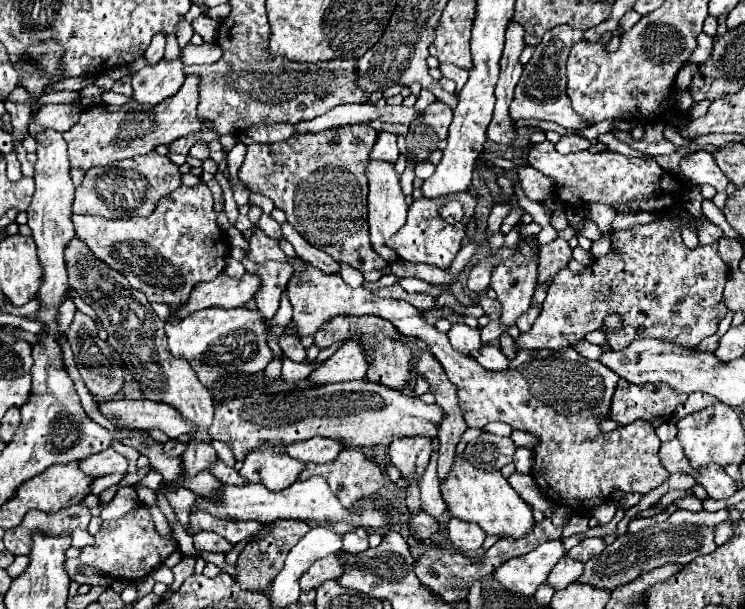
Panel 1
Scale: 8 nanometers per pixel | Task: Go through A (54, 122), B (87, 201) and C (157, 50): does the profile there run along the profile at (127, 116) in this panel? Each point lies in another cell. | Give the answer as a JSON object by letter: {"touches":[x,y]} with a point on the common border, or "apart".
{"A":{"touches":[76,123]},"B":{"touches":[119,160]},"C":"apart"}

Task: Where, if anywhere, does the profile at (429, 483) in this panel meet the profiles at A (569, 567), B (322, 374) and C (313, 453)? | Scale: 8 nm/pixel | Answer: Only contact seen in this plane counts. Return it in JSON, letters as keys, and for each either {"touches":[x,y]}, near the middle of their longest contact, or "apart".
{"A":"apart","B":"apart","C":"apart"}

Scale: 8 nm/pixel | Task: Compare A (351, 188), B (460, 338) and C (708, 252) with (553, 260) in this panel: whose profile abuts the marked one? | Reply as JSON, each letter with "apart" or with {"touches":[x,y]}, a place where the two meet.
{"A":"apart","B":"apart","C":{"touches":[557,273]}}

